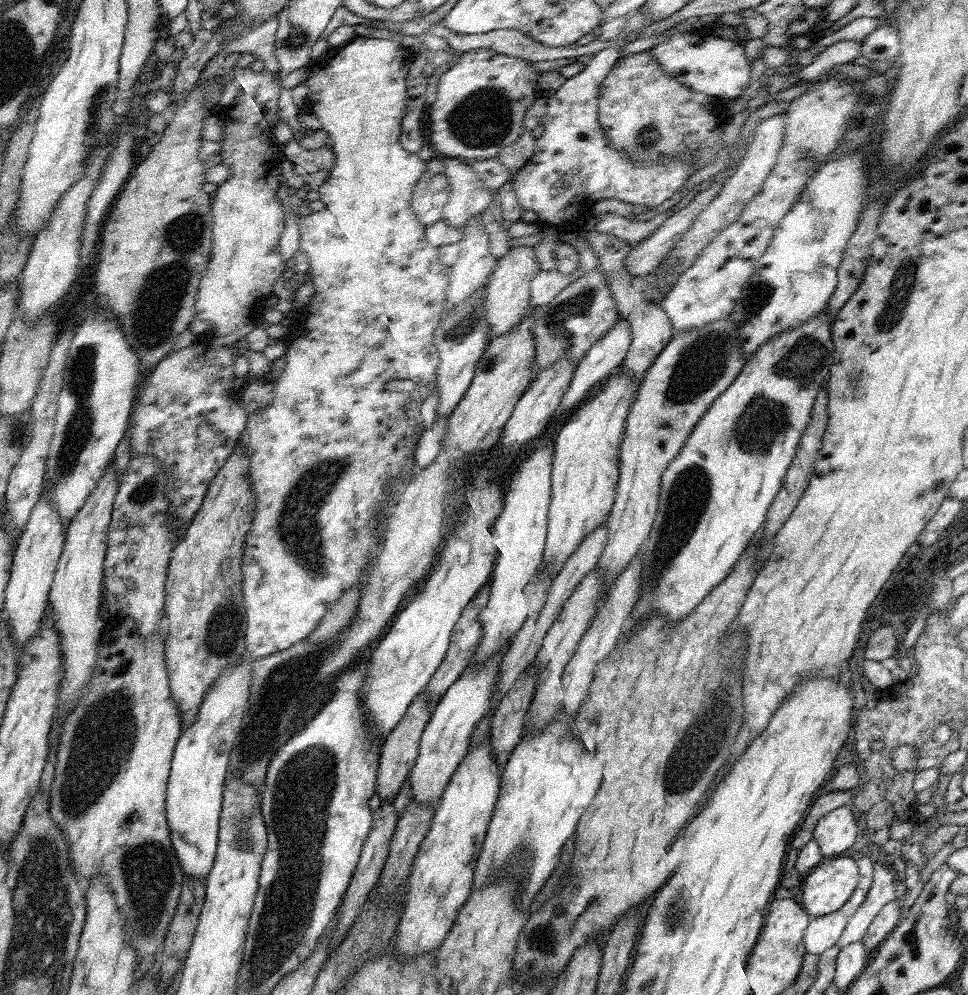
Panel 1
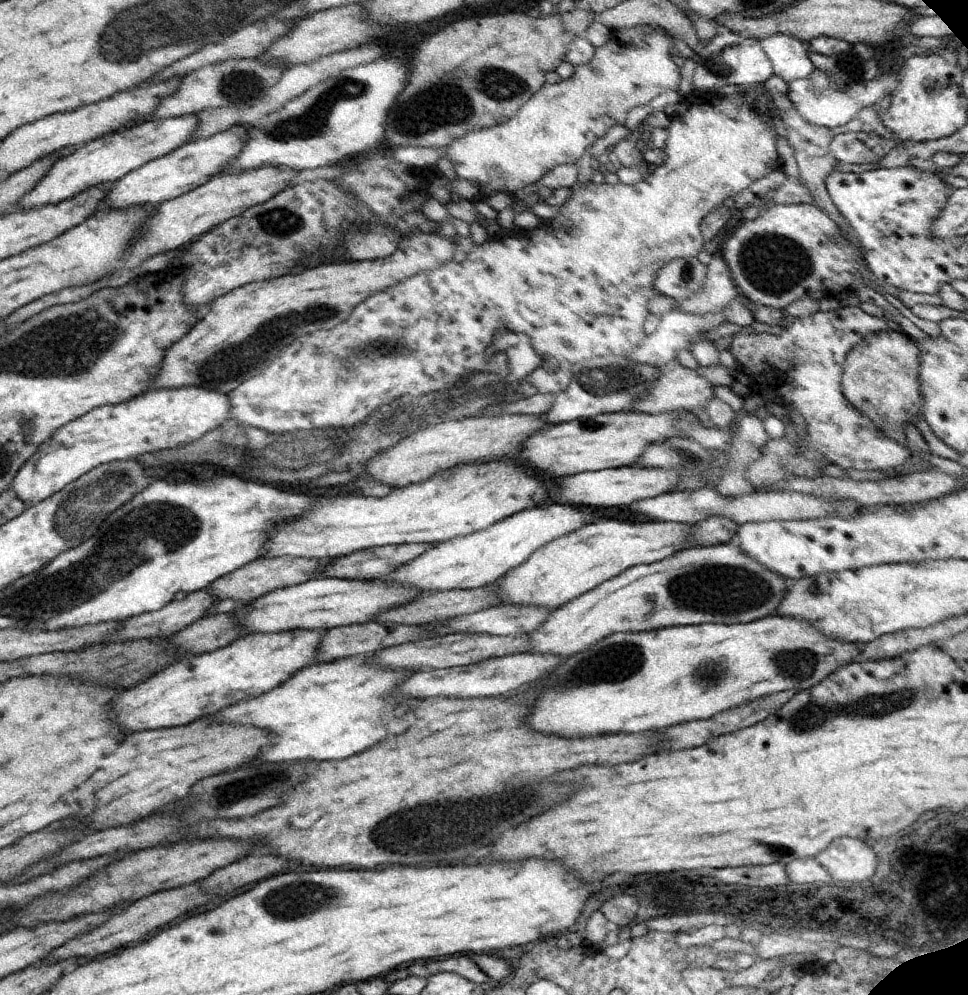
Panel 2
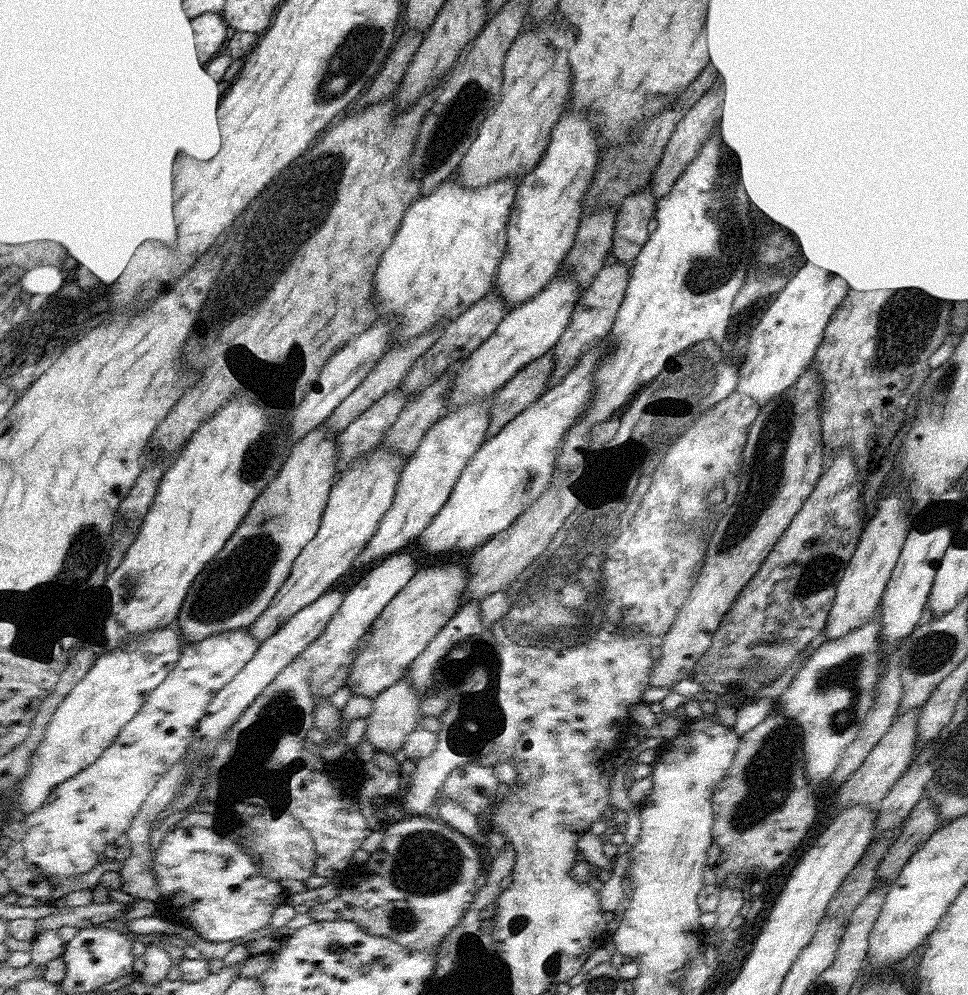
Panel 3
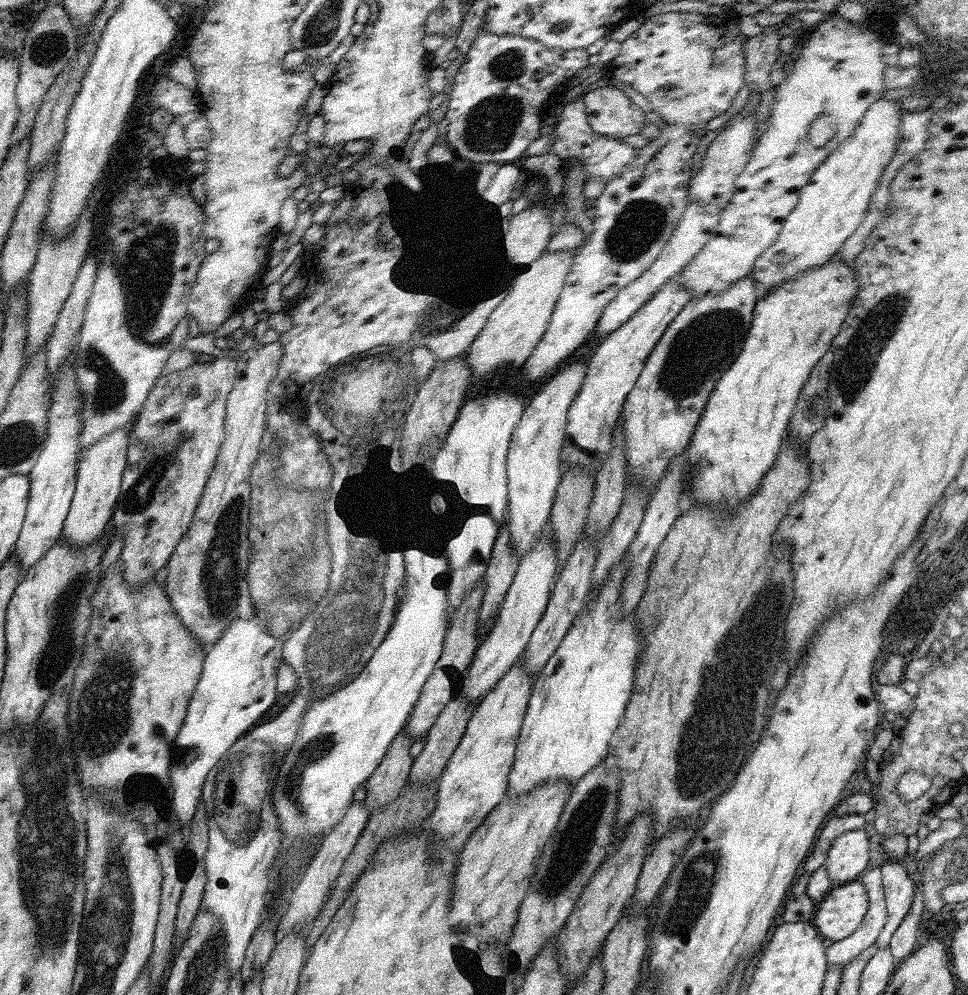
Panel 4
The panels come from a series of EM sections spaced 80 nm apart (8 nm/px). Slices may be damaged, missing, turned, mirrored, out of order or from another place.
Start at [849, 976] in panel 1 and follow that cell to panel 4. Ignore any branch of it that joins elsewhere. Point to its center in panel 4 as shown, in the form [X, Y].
[876, 978]

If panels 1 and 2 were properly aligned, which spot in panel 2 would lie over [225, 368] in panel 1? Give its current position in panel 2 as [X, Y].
[423, 206]

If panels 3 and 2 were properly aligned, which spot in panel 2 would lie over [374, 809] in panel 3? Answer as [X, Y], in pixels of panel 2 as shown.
[781, 331]

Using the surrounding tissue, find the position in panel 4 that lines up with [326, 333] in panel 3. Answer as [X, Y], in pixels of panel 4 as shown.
[658, 618]

